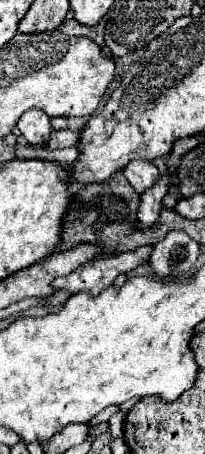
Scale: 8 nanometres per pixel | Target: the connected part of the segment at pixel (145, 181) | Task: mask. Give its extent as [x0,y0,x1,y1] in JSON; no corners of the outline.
[123,160,159,194]

